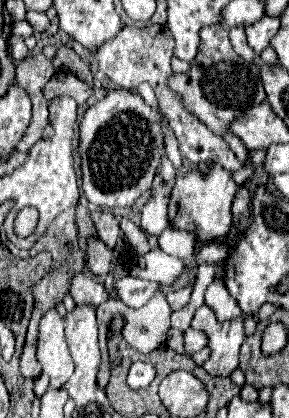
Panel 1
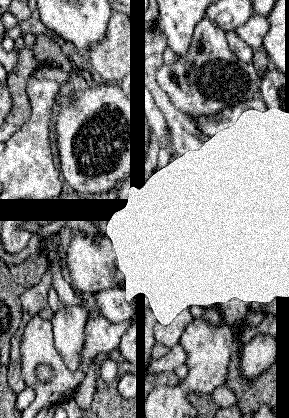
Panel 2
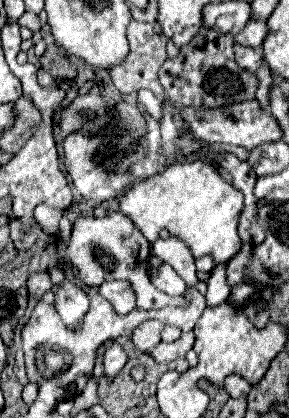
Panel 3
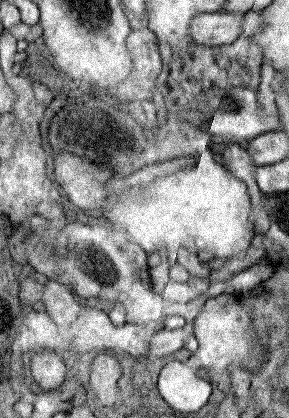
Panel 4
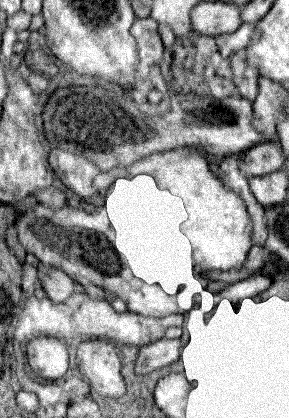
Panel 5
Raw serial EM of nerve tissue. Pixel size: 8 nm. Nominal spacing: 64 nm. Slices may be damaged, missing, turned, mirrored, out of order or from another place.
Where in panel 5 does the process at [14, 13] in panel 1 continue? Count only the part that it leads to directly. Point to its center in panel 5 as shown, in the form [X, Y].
[11, 0]

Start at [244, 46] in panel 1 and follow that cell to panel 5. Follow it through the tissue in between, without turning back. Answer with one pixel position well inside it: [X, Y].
[246, 78]

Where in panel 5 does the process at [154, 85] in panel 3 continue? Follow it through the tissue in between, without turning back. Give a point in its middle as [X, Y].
[145, 30]

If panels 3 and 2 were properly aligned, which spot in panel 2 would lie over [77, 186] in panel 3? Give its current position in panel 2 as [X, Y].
[62, 175]

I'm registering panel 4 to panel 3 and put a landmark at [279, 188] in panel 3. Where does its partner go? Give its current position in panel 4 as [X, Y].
[282, 177]

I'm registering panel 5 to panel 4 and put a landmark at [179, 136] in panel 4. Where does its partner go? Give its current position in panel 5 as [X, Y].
[182, 125]

